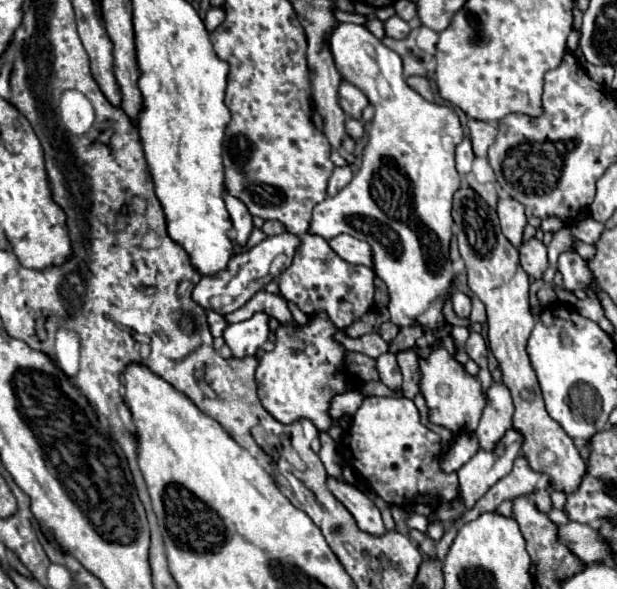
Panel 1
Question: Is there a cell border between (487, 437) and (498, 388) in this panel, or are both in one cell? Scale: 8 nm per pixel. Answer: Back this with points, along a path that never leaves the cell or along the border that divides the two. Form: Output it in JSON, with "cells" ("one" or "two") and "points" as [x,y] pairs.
{"cells":"one","points":[[488,438],[502,416]]}

